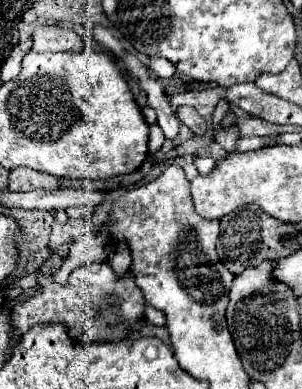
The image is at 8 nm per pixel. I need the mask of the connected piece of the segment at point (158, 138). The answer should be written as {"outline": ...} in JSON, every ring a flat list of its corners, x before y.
{"outline":[[154,124,154,126,150,126,150,142,148,142,148,146,150,146,150,156,154,158,156,156,156,152,162,148,162,144,164,144,164,132,162,132,162,128,158,126,158,124]]}

